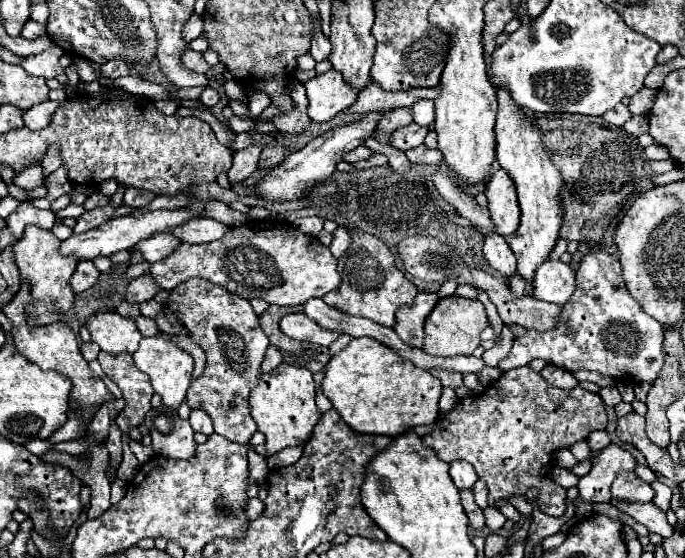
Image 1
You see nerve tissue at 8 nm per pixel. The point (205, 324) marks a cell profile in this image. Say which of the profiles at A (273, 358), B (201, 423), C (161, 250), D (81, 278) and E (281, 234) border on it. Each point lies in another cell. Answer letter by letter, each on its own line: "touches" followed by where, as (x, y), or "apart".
A: touches (263, 358)
B: touches (208, 416)
C: apart
D: apart
E: touches (213, 283)

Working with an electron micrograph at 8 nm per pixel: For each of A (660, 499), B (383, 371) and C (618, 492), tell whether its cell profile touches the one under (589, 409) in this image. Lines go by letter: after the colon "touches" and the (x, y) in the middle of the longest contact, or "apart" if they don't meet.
A: apart
B: touches (437, 417)
C: apart

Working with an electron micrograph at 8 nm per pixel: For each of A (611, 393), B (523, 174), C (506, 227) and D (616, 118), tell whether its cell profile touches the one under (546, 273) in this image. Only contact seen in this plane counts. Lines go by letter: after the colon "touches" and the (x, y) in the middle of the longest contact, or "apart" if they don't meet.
A: apart
B: touches (536, 269)
C: apart
D: apart

